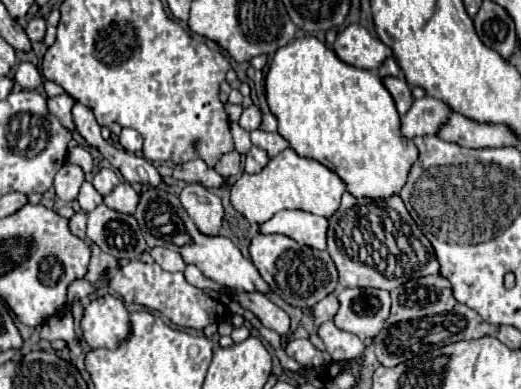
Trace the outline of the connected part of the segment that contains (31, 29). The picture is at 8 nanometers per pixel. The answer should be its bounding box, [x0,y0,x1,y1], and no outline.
[26,16,46,40]

